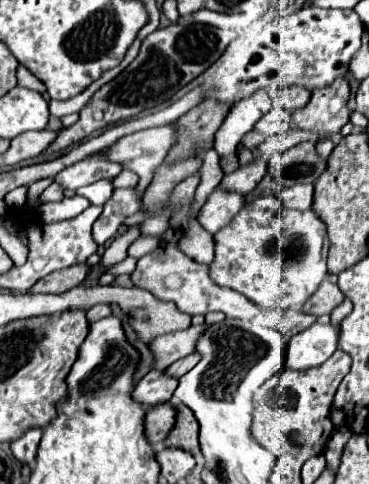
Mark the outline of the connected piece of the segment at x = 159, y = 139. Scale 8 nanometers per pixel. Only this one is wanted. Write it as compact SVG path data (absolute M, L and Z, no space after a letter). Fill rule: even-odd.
M168 124L128 134L126 138L114 142L114 146L106 146L102 150L110 150L110 158L114 158L114 162L122 162L124 170L138 174L138 192L143 194L154 176L154 170L162 164L172 144L174 126Z

